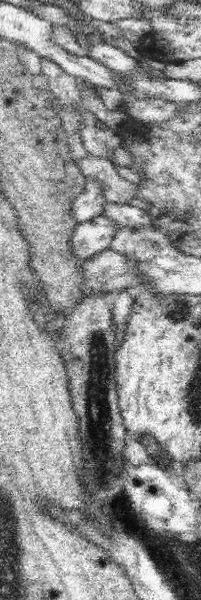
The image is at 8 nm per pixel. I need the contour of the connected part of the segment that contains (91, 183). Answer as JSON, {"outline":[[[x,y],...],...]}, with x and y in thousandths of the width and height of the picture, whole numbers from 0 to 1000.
{"outline":[[[433,295],[403,323],[388,323],[353,343],[353,358],[378,372],[408,372],[512,358],[522,350],[522,325],[512,310],[473,295]]]}

